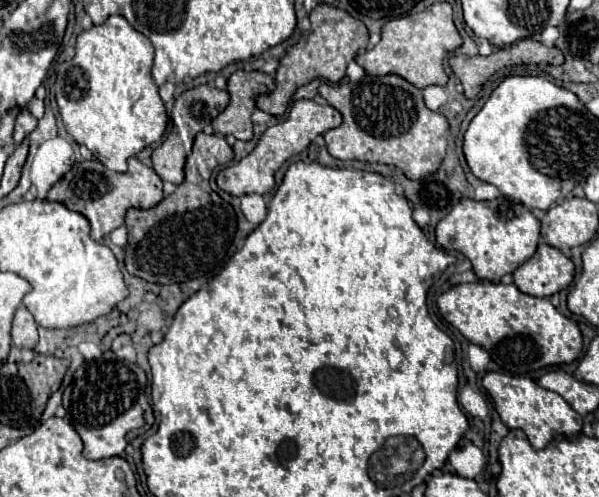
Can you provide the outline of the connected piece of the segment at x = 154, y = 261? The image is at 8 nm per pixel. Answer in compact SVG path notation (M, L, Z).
M198 133L186 160L184 183L152 209L126 211L128 245L124 247L124 263L130 275L168 285L202 275L216 275L226 265L234 253L232 239L236 233L236 215L232 205L212 191L209 179L216 167L226 165L233 157L233 149L224 136Z

